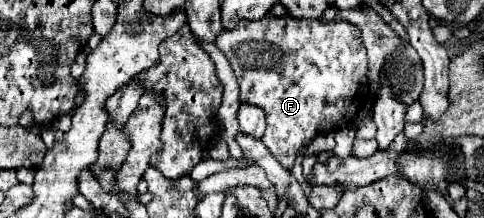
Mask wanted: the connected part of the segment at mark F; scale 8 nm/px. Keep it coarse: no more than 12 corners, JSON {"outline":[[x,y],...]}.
{"outline":[[264,16],[216,46],[292,170],[350,126],[366,50],[348,20]]}

